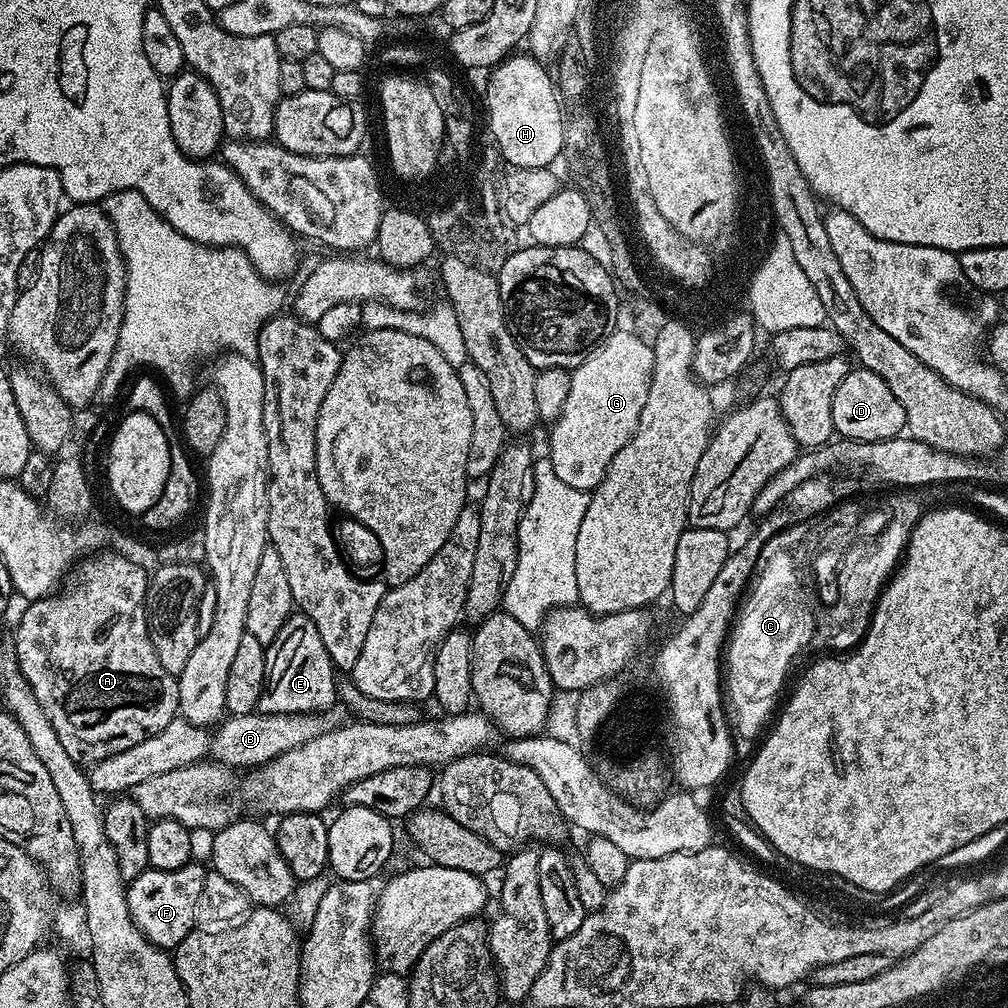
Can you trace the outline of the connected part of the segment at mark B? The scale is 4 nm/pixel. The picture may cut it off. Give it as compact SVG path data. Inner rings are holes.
M333 706L326 712L274 714L257 710L250 714L228 716L211 737L210 756L215 763L222 764L229 770L237 770L236 768L255 770L261 764L286 754L286 750L294 750L294 746L310 742L310 738L318 738L322 734L334 731L343 725L345 720L345 709L340 706Z

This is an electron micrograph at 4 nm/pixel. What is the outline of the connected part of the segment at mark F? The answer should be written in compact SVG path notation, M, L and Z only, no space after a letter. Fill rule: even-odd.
M189 862L178 870L149 868L127 885L130 918L134 926L138 926L141 934L154 946L175 950L182 938L189 936L196 928L194 909L202 895L202 882L206 875L206 868L196 863Z

